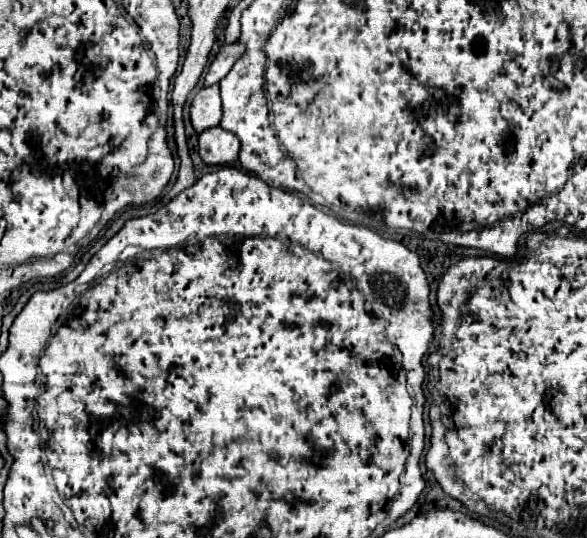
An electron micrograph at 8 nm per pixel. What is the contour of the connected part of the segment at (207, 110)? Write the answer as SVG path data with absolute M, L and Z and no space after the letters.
M218 84L202 88L190 104L190 120L194 130L200 134L206 128L218 126L220 118L222 118L222 104L220 104Z

